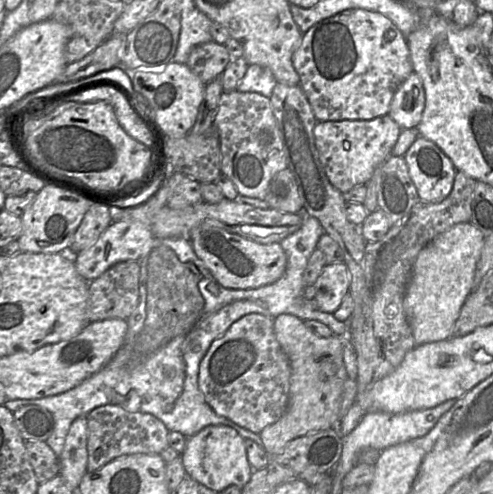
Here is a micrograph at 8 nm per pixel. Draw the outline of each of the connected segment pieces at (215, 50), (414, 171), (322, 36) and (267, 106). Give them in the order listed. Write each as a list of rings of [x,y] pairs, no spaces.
[[[213,40],[195,46],[190,52],[186,65],[203,83],[207,84],[220,77],[232,58],[224,44]]]
[[[417,137],[404,158],[421,201],[438,203],[451,193],[457,171],[434,142]]]
[[[349,9],[313,25],[293,54],[300,87],[317,121],[372,120],[387,115],[399,86],[413,72],[406,37],[384,15]]]
[[[223,92],[219,99],[213,126],[217,129],[221,148],[221,172],[235,185],[242,196],[265,200],[273,177],[287,168],[285,150],[273,115],[270,99],[257,92]]]

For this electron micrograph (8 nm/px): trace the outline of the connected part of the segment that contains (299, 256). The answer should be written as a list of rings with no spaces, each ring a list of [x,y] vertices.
[[[305,217],[301,227],[280,242],[287,256],[284,274],[274,283],[251,289],[227,289],[221,286],[196,255],[188,238],[154,238],[150,250],[137,261],[140,266],[139,305],[126,320],[127,334],[121,348],[112,360],[99,372],[66,392],[39,399],[7,400],[4,406],[12,412],[27,405],[38,405],[46,408],[54,420],[53,432],[46,443],[58,457],[64,448],[65,439],[73,421],[79,417],[86,417],[92,410],[104,405],[118,406],[128,412],[151,414],[159,419],[169,432],[179,432],[187,438],[205,427],[222,425],[233,428],[243,439],[250,439],[262,446],[259,434],[217,415],[208,405],[198,386],[199,366],[212,342],[224,335],[234,322],[252,313],[262,314],[272,319],[280,314],[290,314],[302,321],[316,320],[328,326],[333,335],[347,337],[347,323],[337,320],[332,313],[311,310],[304,304],[303,273],[323,233],[324,229],[317,218]]]

